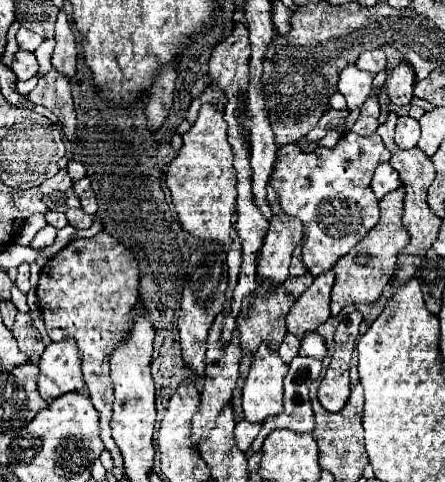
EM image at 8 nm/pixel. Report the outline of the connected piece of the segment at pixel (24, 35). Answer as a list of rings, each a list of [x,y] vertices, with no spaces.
[[[23,26],[19,28],[19,32],[17,32],[17,44],[19,44],[19,48],[21,48],[21,50],[35,52],[35,50],[39,48],[39,44],[41,44],[41,42],[43,42],[43,38],[41,38],[41,36],[37,36],[37,34],[29,32],[29,30],[25,30]]]

